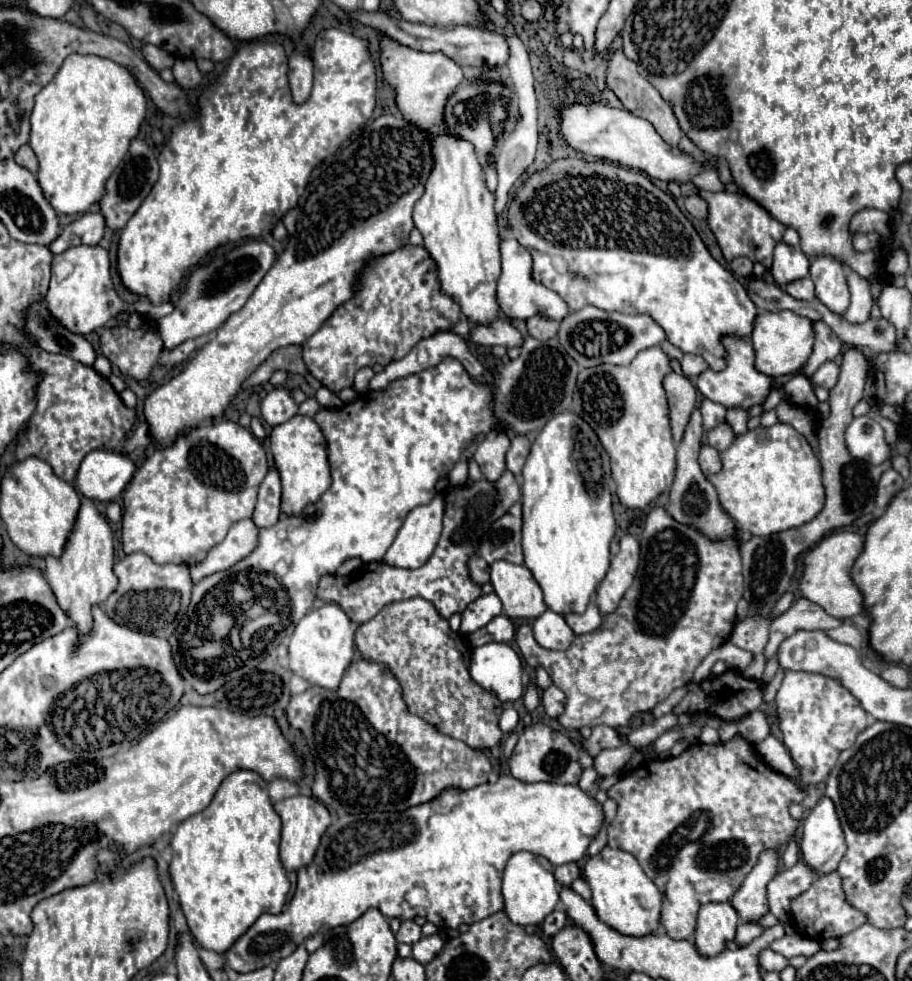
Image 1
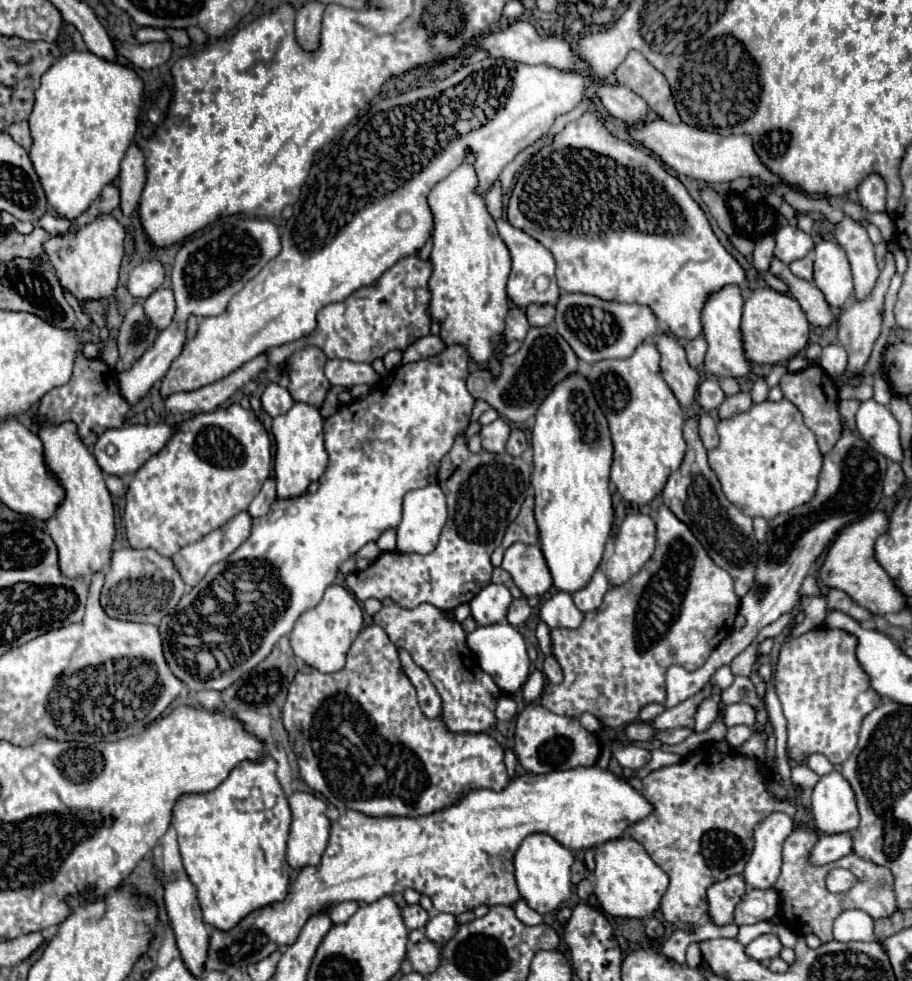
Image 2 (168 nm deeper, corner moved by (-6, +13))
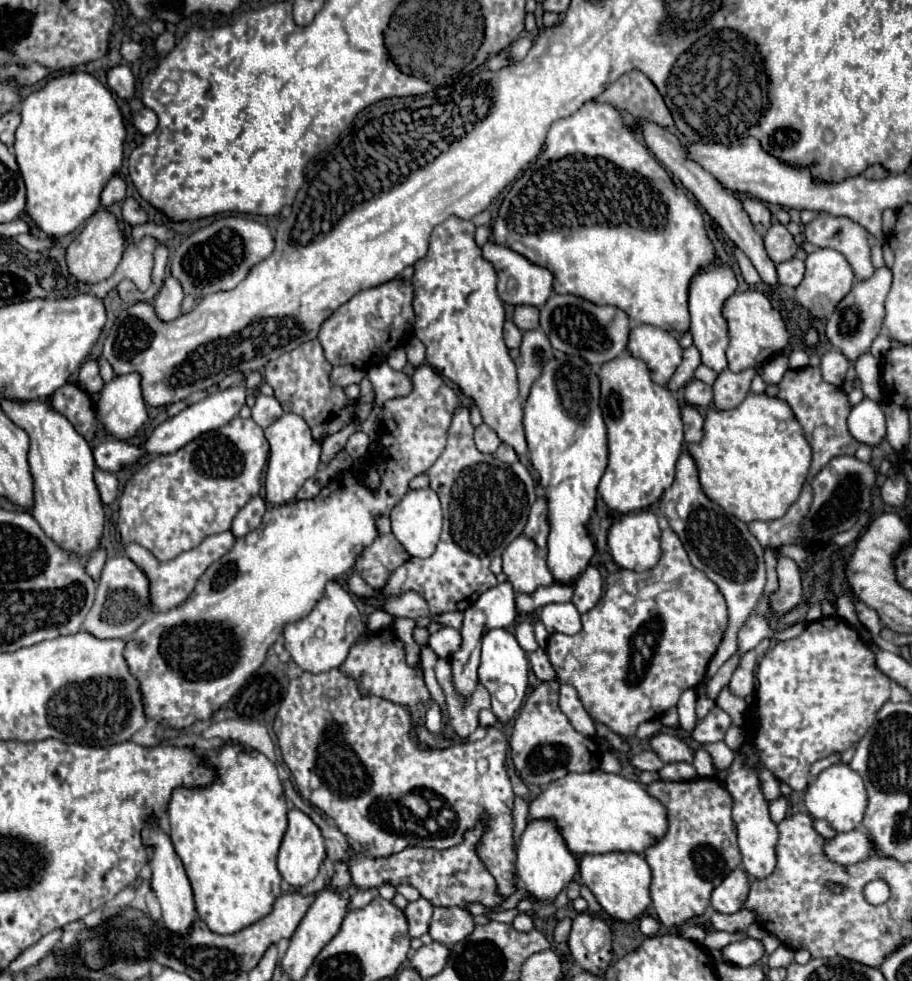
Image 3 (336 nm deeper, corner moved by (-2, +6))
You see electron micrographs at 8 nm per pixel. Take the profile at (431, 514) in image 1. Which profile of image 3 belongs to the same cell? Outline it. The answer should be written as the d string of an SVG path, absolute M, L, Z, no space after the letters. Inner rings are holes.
M431 488L409 490L407 496L391 512L391 528L393 528L395 538L403 544L409 556L417 556L417 558L429 558L435 552L435 546L441 534L441 522L443 522L441 502Z

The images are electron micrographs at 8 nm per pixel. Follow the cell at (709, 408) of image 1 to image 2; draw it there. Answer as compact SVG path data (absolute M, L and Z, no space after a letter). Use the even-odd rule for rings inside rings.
M705 379L699 383L699 389L697 389L697 401L699 405L705 409L705 411L711 411L711 409L717 409L725 399L725 393L721 391L717 379Z

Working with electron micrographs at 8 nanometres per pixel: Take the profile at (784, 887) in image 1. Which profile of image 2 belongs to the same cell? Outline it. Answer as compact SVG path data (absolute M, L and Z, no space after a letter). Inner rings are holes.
M833 833L833 835L821 835L817 845L813 847L809 861L813 865L827 865L833 861L839 861L841 857L851 853L851 833Z

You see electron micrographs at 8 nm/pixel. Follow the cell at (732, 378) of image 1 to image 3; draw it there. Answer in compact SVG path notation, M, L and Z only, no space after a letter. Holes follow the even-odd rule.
M721 260L715 268L705 268L701 270L689 288L689 312L691 312L691 334L693 334L693 344L701 352L701 362L715 370L717 374L727 368L727 346L729 346L729 332L727 332L727 322L723 318L723 308L729 296L733 296L737 290L737 280L731 268L727 268Z

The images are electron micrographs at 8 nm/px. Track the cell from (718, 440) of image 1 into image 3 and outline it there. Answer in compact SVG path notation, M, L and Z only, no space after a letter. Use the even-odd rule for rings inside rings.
M747 368L743 372L723 370L713 384L715 410L737 408L745 400L745 396L749 394L749 386L751 386L753 376L755 376L755 368Z

